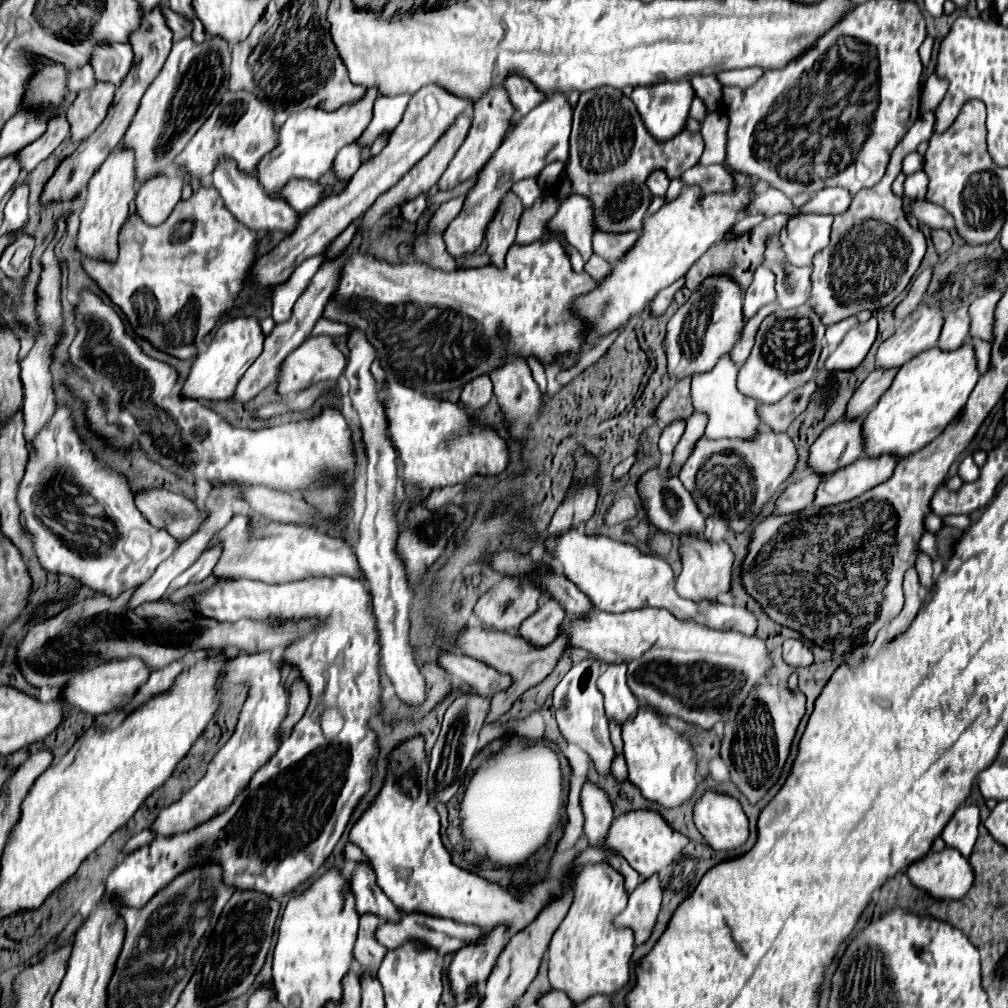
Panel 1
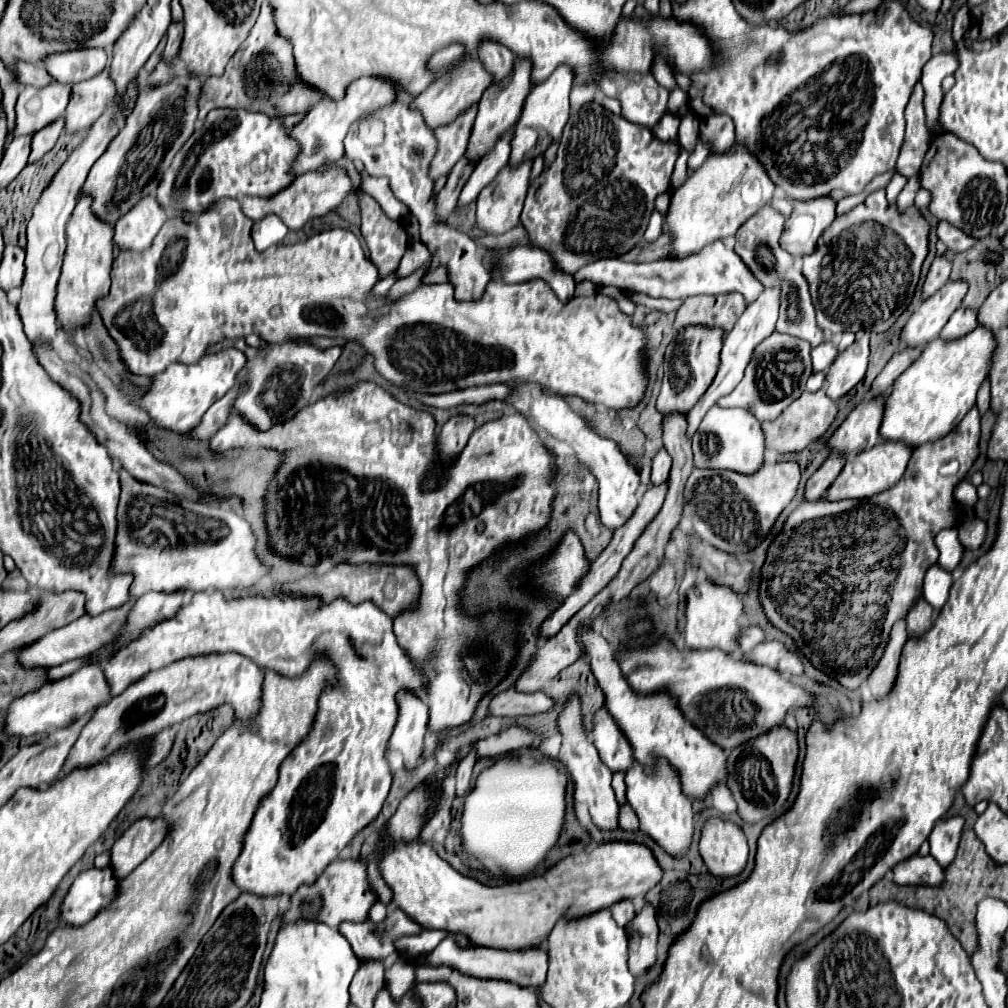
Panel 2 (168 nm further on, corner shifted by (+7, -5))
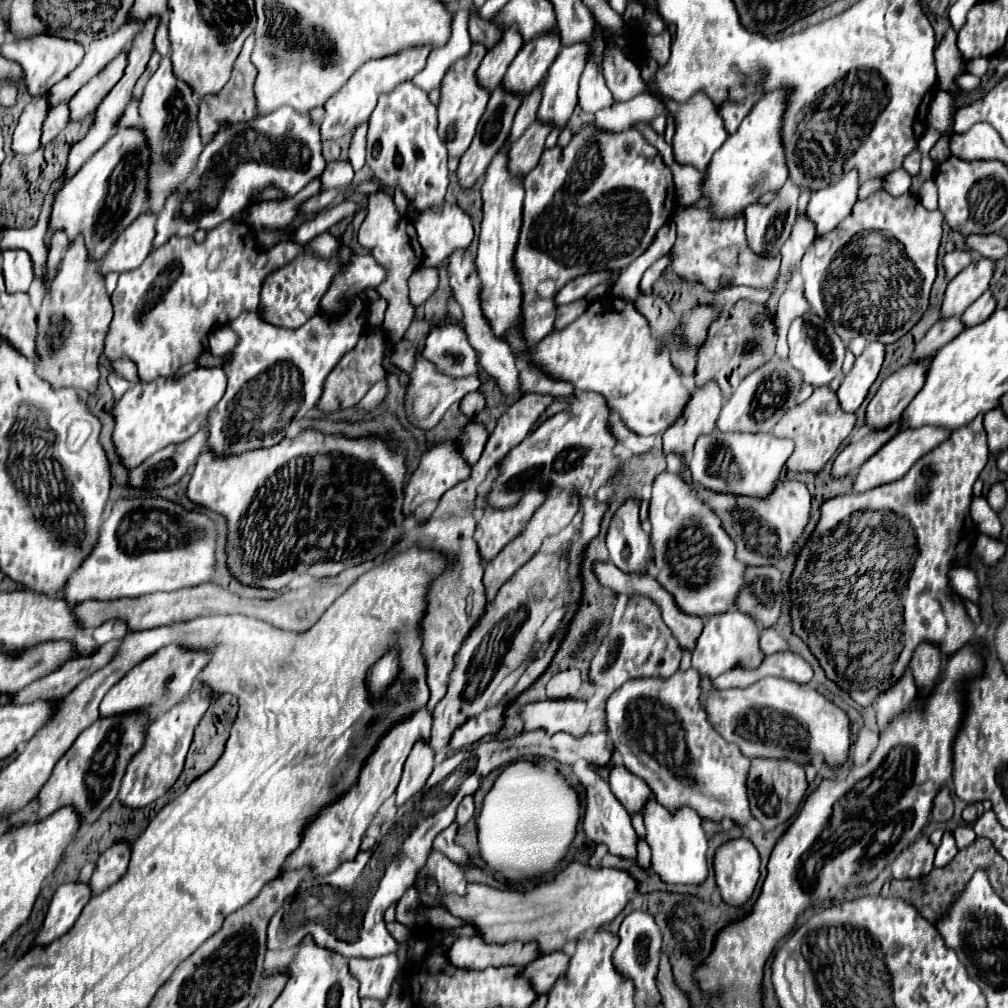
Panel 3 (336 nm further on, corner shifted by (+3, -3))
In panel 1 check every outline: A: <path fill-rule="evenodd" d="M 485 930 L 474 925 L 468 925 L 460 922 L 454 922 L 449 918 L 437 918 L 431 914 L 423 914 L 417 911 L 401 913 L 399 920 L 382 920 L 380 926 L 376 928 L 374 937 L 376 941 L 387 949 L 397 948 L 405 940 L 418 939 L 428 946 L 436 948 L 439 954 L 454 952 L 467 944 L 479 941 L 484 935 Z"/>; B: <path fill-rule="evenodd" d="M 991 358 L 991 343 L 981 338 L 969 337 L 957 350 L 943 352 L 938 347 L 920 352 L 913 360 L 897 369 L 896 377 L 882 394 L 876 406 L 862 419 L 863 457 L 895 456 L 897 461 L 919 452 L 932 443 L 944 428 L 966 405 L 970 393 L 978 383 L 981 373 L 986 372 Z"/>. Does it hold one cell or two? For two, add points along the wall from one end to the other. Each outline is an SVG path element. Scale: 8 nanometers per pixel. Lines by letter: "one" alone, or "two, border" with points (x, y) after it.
A: one
B: two, border (965, 343), (969, 343), (972, 346), (976, 368), (980, 373)

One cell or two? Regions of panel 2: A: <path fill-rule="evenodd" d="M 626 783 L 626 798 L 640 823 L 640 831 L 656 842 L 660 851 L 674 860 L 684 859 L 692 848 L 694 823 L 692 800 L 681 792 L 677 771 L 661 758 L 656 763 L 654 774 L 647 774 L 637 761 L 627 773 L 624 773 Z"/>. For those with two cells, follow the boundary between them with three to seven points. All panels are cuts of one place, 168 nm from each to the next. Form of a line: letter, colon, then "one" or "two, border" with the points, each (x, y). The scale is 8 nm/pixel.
A: one

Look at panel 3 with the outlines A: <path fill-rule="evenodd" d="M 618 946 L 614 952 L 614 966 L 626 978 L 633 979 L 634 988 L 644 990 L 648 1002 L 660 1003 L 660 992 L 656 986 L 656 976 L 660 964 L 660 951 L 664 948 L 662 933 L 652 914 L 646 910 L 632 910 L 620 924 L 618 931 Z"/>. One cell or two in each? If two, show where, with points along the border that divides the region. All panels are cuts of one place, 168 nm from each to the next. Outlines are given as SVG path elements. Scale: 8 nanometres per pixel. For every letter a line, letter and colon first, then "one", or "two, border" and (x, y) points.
A: one

